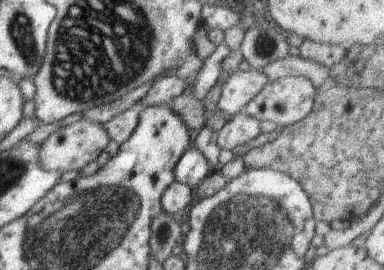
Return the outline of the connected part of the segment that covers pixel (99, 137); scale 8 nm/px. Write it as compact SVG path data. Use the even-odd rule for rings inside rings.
M85 119L79 120L57 129L42 142L43 145L39 149L39 163L45 171L59 171L61 173L77 171L77 169L83 169L88 163L95 162L105 147L109 145L109 142L111 142L111 137L107 135L103 124Z

